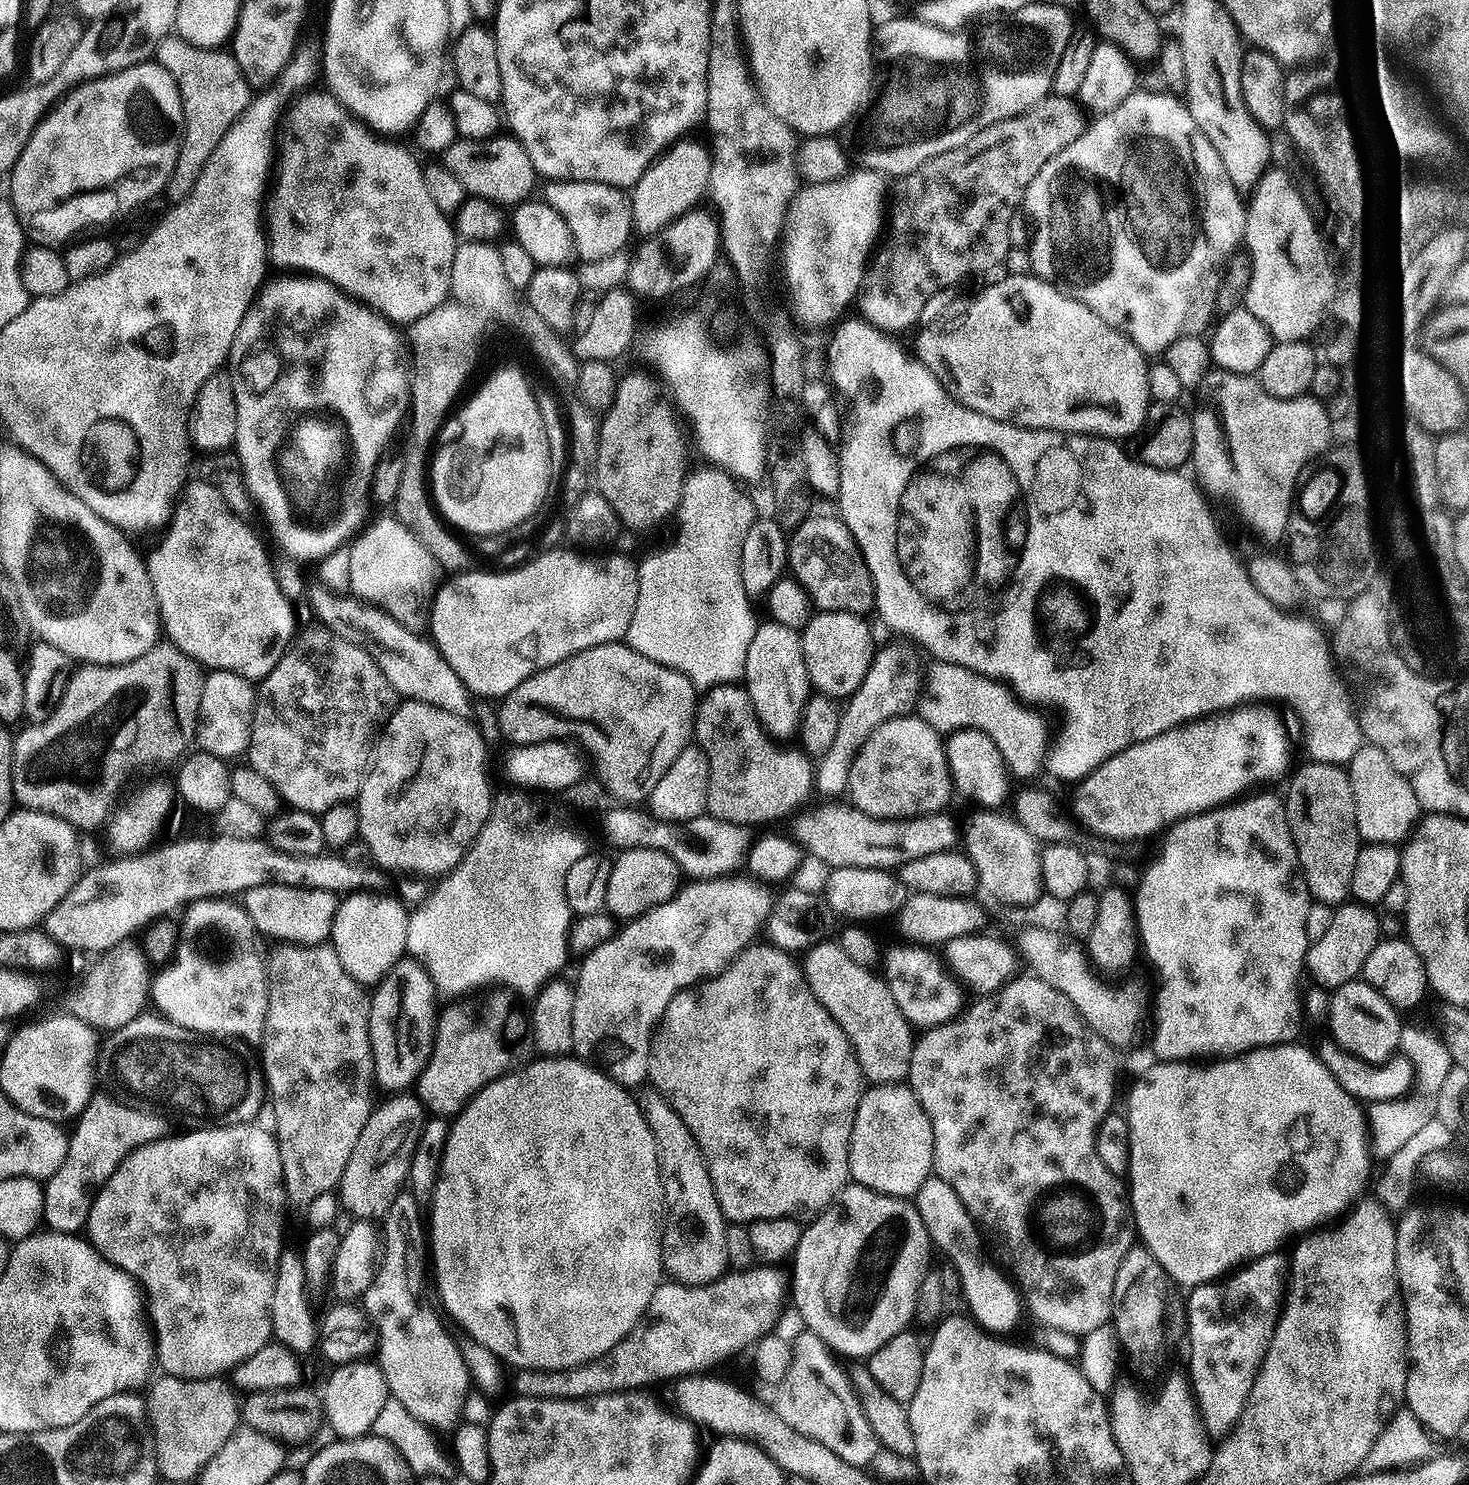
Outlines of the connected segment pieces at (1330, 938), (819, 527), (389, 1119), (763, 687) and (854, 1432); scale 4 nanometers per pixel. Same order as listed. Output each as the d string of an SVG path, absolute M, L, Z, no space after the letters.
M1345 902L1335 909L1330 918L1330 927L1322 938L1311 941L1308 946L1306 972L1316 979L1319 987L1335 990L1346 982L1357 979L1363 973L1366 958L1370 958L1370 950L1380 943L1380 916L1369 905L1359 902Z
M809 514L788 536L787 571L806 590L809 600L822 612L849 612L855 616L867 617L876 607L876 587L872 581L870 570L864 561L864 555L856 545L856 539L840 519L839 515L816 516Z
M392 1094L385 1104L377 1103L373 1107L366 1126L362 1126L362 1134L358 1134L358 1143L354 1146L354 1154L350 1154L350 1162L346 1162L346 1170L338 1185L338 1199L345 1213L357 1220L379 1221L390 1210L390 1202L405 1187L410 1170L410 1162L414 1158L414 1150L418 1146L418 1138L424 1129L426 1109L415 1094Z
M769 619L767 623L757 623L754 638L750 638L742 684L748 689L750 702L768 736L795 737L800 726L800 715L810 695L800 632L790 626L782 626L774 619Z
M805 1329L790 1343L790 1370L786 1370L786 1378L782 1378L782 1382L774 1388L774 1407L778 1418L794 1426L798 1434L806 1434L806 1438L822 1442L822 1446L826 1446L830 1454L838 1454L842 1462L867 1469L876 1453L878 1441L849 1382L849 1373L836 1365L836 1358L828 1346L812 1331Z

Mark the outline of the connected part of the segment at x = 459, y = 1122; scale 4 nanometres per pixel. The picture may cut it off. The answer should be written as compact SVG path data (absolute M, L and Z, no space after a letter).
M571 1055L554 1056L551 1058L536 1058L517 1068L515 1072L508 1072L502 1078L490 1082L481 1092L475 1096L462 1111L457 1112L451 1121L446 1138L446 1150L442 1154L442 1166L440 1176L436 1180L436 1189L432 1192L430 1209L432 1208L432 1220L430 1216L430 1264L436 1267L436 1288L440 1291L439 1303L444 1303L443 1311L453 1316L462 1327L468 1331L467 1335L477 1340L486 1350L490 1350L505 1365L513 1364L513 1369L533 1368L534 1370L566 1370L578 1366L582 1362L590 1362L602 1354L606 1354L617 1344L624 1335L629 1332L644 1316L646 1306L650 1306L650 1298L654 1298L654 1290L665 1279L664 1251L662 1250L662 1238L664 1237L664 1187L660 1177L660 1163L658 1162L658 1150L654 1142L654 1134L650 1134L650 1126L646 1126L644 1112L640 1108L639 1099L629 1089L623 1088L618 1082L614 1082L599 1068Z

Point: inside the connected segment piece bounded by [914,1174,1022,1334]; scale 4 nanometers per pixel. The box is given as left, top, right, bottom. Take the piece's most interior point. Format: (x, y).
(994, 1302)

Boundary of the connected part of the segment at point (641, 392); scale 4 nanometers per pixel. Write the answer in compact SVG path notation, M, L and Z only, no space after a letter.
M647 371L644 372L632 372L629 376L621 375L619 377L616 393L614 394L614 402L609 406L608 411L603 413L602 419L599 421L599 436L594 445L594 451L596 451L596 470L594 466L595 491L603 495L610 506L614 508L614 512L620 520L621 525L625 529L633 528L636 532L644 532L647 528L656 528L667 516L669 519L675 513L676 507L678 507L682 498L683 484L686 477L686 469L684 470L684 436L680 433L679 426L676 425L676 420L678 421L677 413L674 411L669 397L666 395L665 389Z

